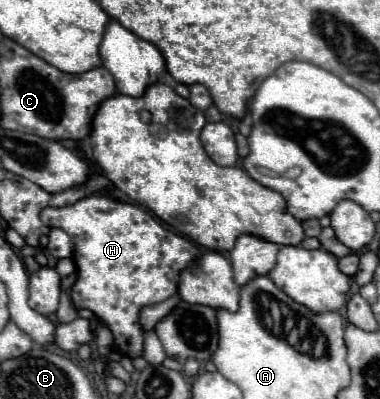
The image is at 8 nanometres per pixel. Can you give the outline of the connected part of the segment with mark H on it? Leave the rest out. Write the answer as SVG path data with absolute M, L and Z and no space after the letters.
M87 196L63 208L47 206L41 210L41 220L51 228L65 230L73 240L75 246L73 262L77 266L77 282L73 284L73 292L71 292L73 304L77 308L89 308L99 320L103 320L111 328L115 336L115 348L123 356L129 358L141 356L143 330L139 324L139 310L143 306L159 304L177 292L177 274L181 274L181 270L189 266L193 258L197 258L199 254L197 246L189 238L163 228L163 224L149 210L137 204L117 202L109 196Z

